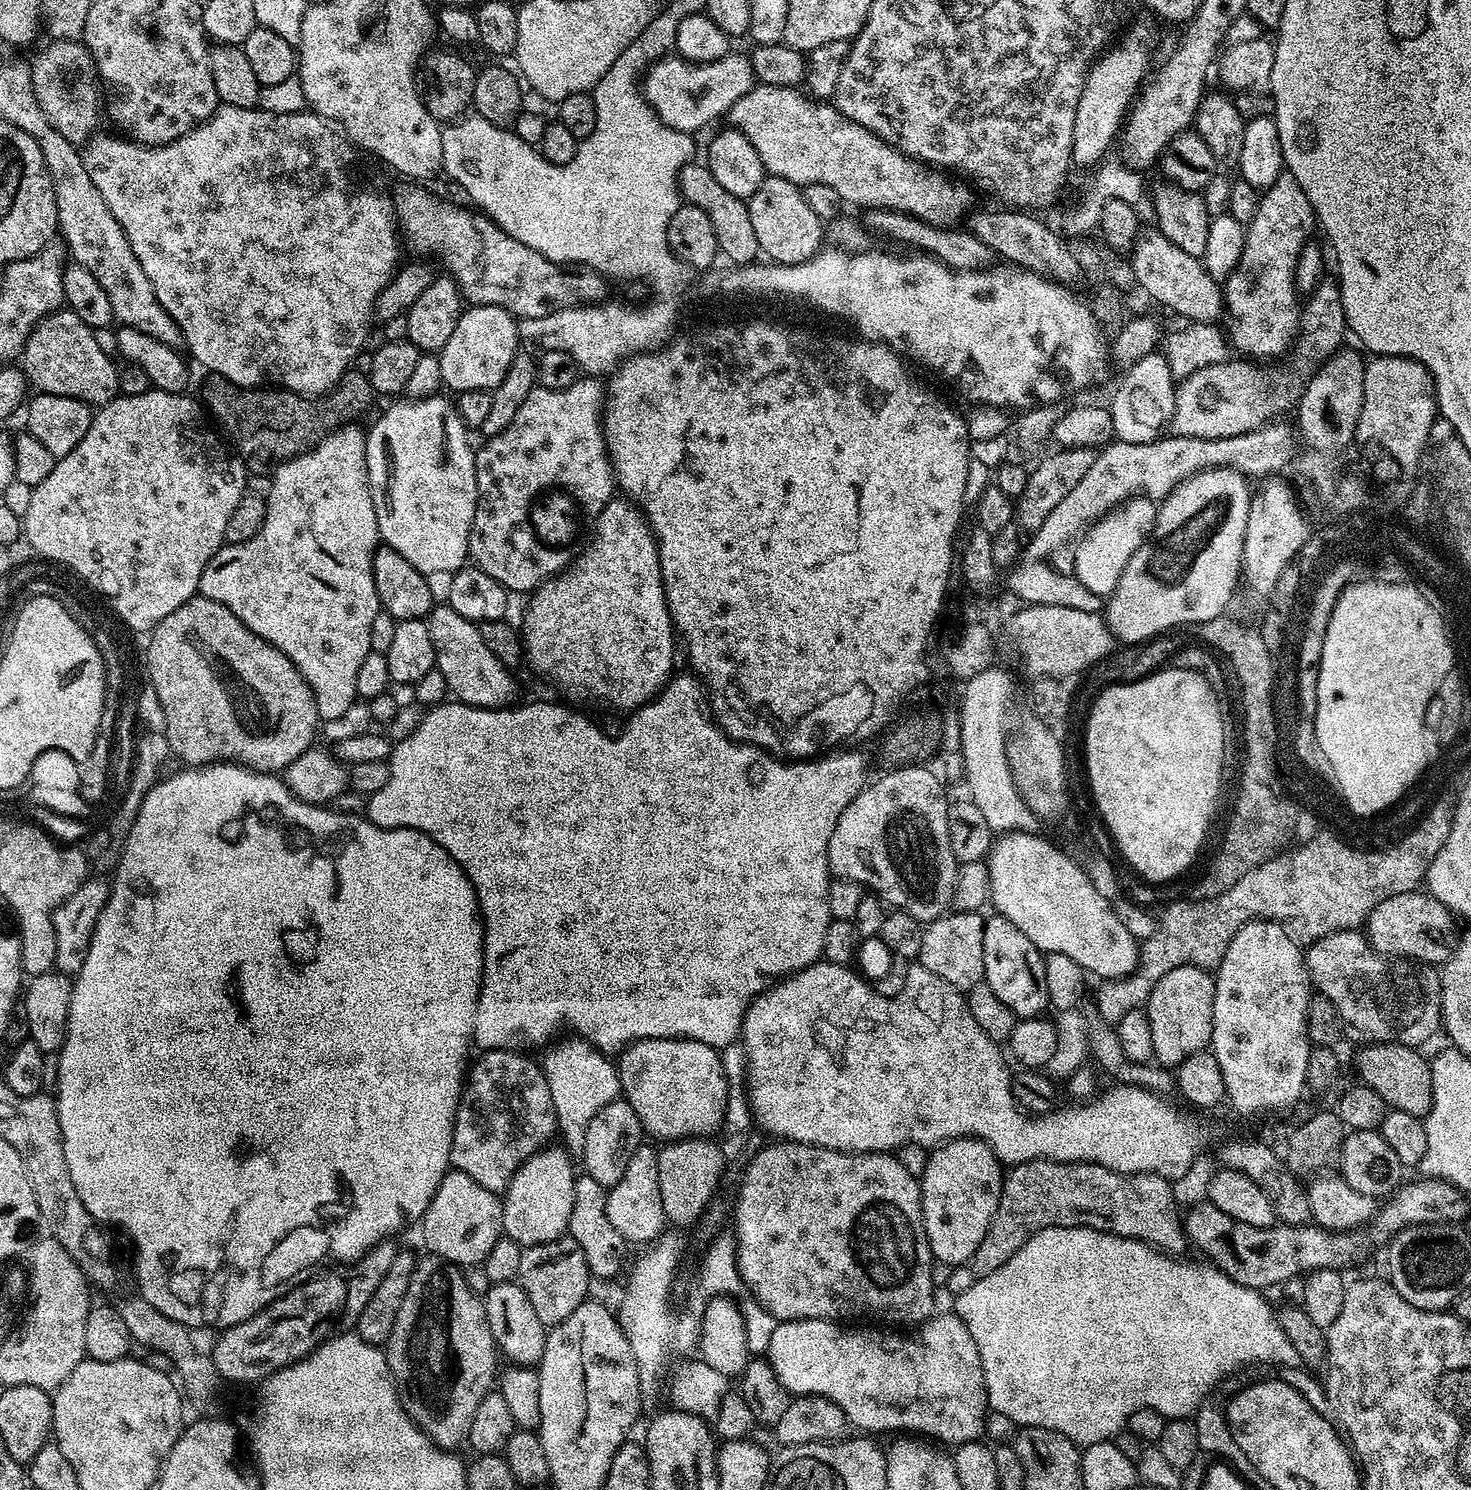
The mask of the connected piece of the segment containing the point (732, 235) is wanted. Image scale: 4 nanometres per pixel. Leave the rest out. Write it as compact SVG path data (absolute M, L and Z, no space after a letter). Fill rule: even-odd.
M689 162L680 171L678 187L683 203L694 205L698 210L702 210L702 214L706 214L706 218L710 218L716 235L716 246L723 259L725 256L726 259L733 260L733 265L736 266L753 263L761 255L761 250L758 246L758 237L754 235L754 226L750 222L747 203L730 194L730 190L724 189L714 179L714 174L710 174L707 163L696 163Z

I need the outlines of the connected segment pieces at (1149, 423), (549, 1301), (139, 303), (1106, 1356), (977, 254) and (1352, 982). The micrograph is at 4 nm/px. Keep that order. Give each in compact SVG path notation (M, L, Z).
M1152 351L1136 361L1117 386L1108 409L1111 414L1115 439L1124 443L1150 443L1157 440L1171 421L1176 405L1176 379L1159 351Z
M565 1234L559 1240L524 1248L518 1282L526 1290L526 1298L530 1298L534 1311L545 1326L566 1322L566 1318L589 1299L588 1280L586 1254L582 1254L582 1246L578 1246L572 1236Z
M113 216L109 218L104 228L98 226L96 232L90 226L90 230L86 230L86 240L82 246L67 244L66 248L71 259L85 267L101 284L110 300L111 315L117 321L120 319L119 323L123 327L142 330L142 334L150 334L150 338L158 338L158 342L164 342L171 348L177 350L184 348L184 335L180 333L180 327L166 314L164 307L158 302L150 278L146 278L126 234Z
M1047 1228L1034 1234L1022 1246L1022 1250L1018 1250L1018 1254L1014 1254L1010 1262L1006 1262L1006 1266L974 1282L970 1290L955 1297L955 1315L959 1316L966 1330L970 1330L970 1338L974 1338L974 1346L978 1346L978 1354L982 1358L982 1374L988 1391L989 1409L1013 1420L1016 1426L1045 1428L1062 1434L1071 1444L1087 1446L1096 1443L1101 1437L1114 1438L1125 1431L1134 1410L1153 1408L1165 1418L1191 1417L1209 1399L1208 1391L1227 1372L1232 1372L1243 1364L1269 1360L1270 1363L1281 1364L1284 1368L1301 1367L1298 1350L1294 1350L1290 1338L1282 1330L1277 1313L1268 1309L1267 1302L1260 1297L1263 1295L1257 1289L1234 1282L1211 1263L1183 1264L1184 1262L1183 1259L1173 1258L1141 1240L1115 1236L1113 1232L1099 1232L1096 1228Z
M885 208L867 209L860 218L863 227L869 233L876 233L898 242L914 246L917 251L926 253L943 261L953 271L983 271L991 267L996 255L981 239L964 228L940 228L922 222L916 216L906 215L902 211Z
M1353 930L1351 932L1335 932L1326 938L1318 938L1311 941L1306 948L1306 965L1307 972L1311 979L1311 987L1315 989L1319 995L1330 998L1330 1002L1334 1002L1334 1006L1338 1006L1340 1016L1344 1020L1345 1025L1356 1028L1376 1028L1380 1024L1380 1032L1385 1041L1407 1044L1409 1046L1420 1046L1423 1040L1428 1040L1437 1031L1438 1033L1442 1028L1442 998L1440 997L1440 974L1433 965L1421 964L1403 958L1389 958L1382 952L1377 952L1372 947L1367 935L1363 931Z

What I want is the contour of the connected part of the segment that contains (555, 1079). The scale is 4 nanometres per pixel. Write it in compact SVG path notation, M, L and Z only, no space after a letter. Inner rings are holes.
M557 1039L547 1049L549 1052L542 1059L542 1067L546 1082L550 1086L550 1099L554 1102L559 1139L564 1139L561 1140L563 1147L568 1149L573 1161L580 1162L584 1158L586 1130L590 1127L594 1114L610 1106L610 1102L621 1099L622 1093L617 1065L613 1061L611 1064L608 1061L611 1059L599 1048L595 1048L589 1040L571 1039Z

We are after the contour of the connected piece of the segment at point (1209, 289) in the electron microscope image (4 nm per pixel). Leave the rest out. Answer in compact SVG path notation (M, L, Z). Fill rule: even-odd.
M1150 228L1148 232L1143 231L1132 246L1130 256L1132 258L1128 260L1128 264L1134 272L1137 287L1141 287L1158 303L1166 306L1168 309L1184 317L1184 320L1190 322L1215 323L1219 321L1218 318L1220 316L1223 317L1225 309L1224 297L1219 281L1210 277L1199 257L1187 254L1184 250L1179 249L1159 229Z

